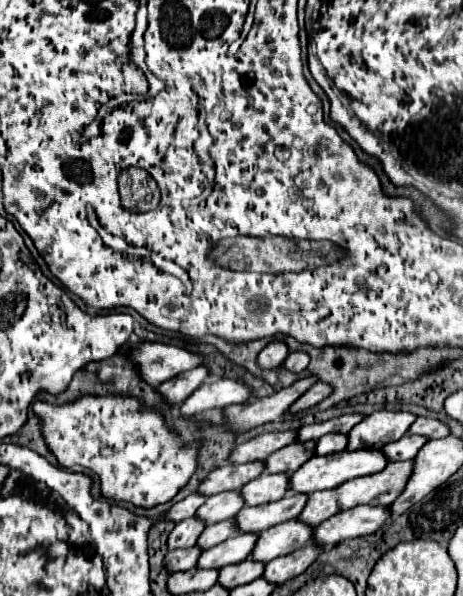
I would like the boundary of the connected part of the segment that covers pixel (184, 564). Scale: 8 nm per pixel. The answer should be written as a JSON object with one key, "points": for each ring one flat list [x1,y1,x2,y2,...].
{"points":[[190,547,190,549,176,549,176,551,168,551,166,553,166,569,172,573,178,571,190,571,196,567,198,555,202,551,198,547]]}

